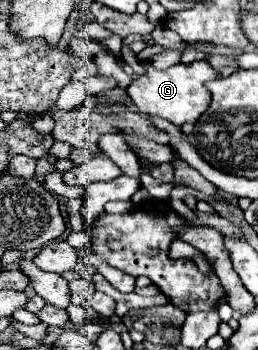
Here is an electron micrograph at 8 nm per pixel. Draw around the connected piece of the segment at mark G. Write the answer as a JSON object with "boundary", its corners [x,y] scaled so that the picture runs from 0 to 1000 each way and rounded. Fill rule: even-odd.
{"boundary":[[[798,171],[744,183],[674,183],[651,200],[597,200],[589,189],[566,189],[566,200],[574,206],[512,229],[512,240],[488,257],[512,291],[535,303],[543,326],[612,331],[682,360],[705,360],[752,354],[798,320],[814,297],[814,263],[798,251],[798,234],[845,223],[845,206]]]}

